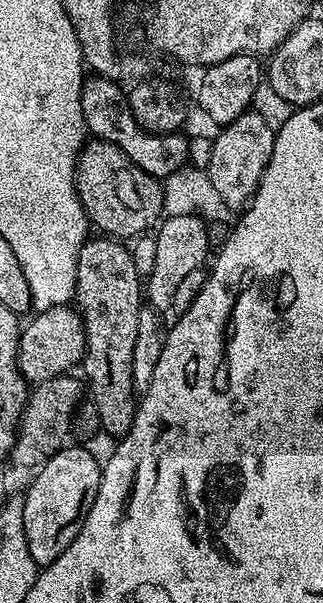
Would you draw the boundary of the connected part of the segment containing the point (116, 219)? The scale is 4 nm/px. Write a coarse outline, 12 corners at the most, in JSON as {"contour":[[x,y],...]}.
{"contour":[[97,138],[76,192],[97,232],[121,241],[155,228],[161,180]]}

